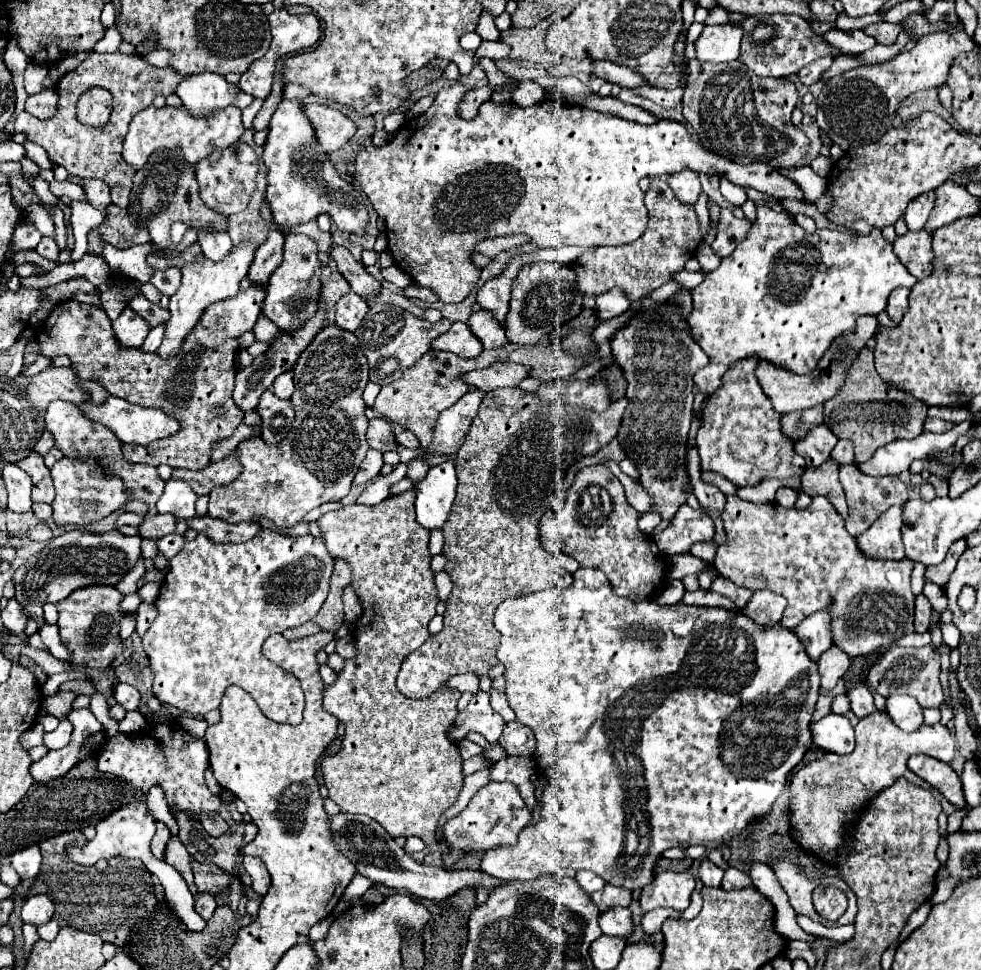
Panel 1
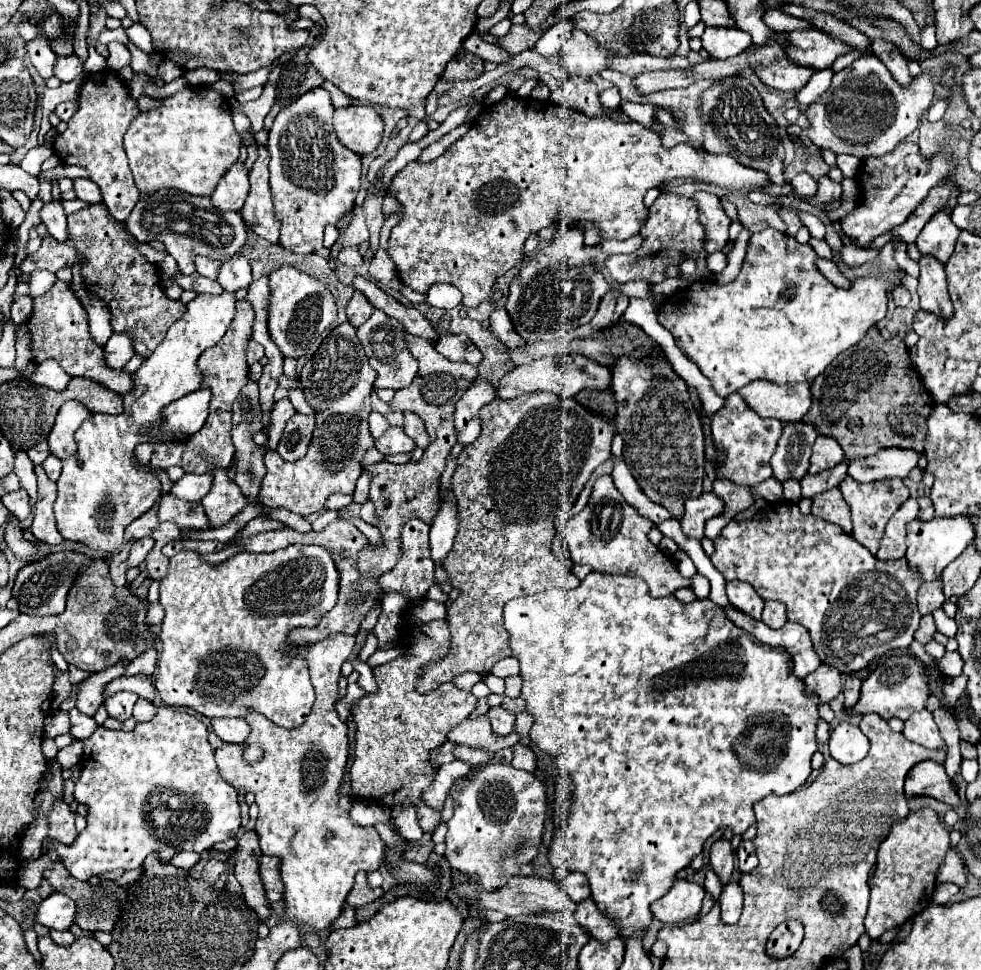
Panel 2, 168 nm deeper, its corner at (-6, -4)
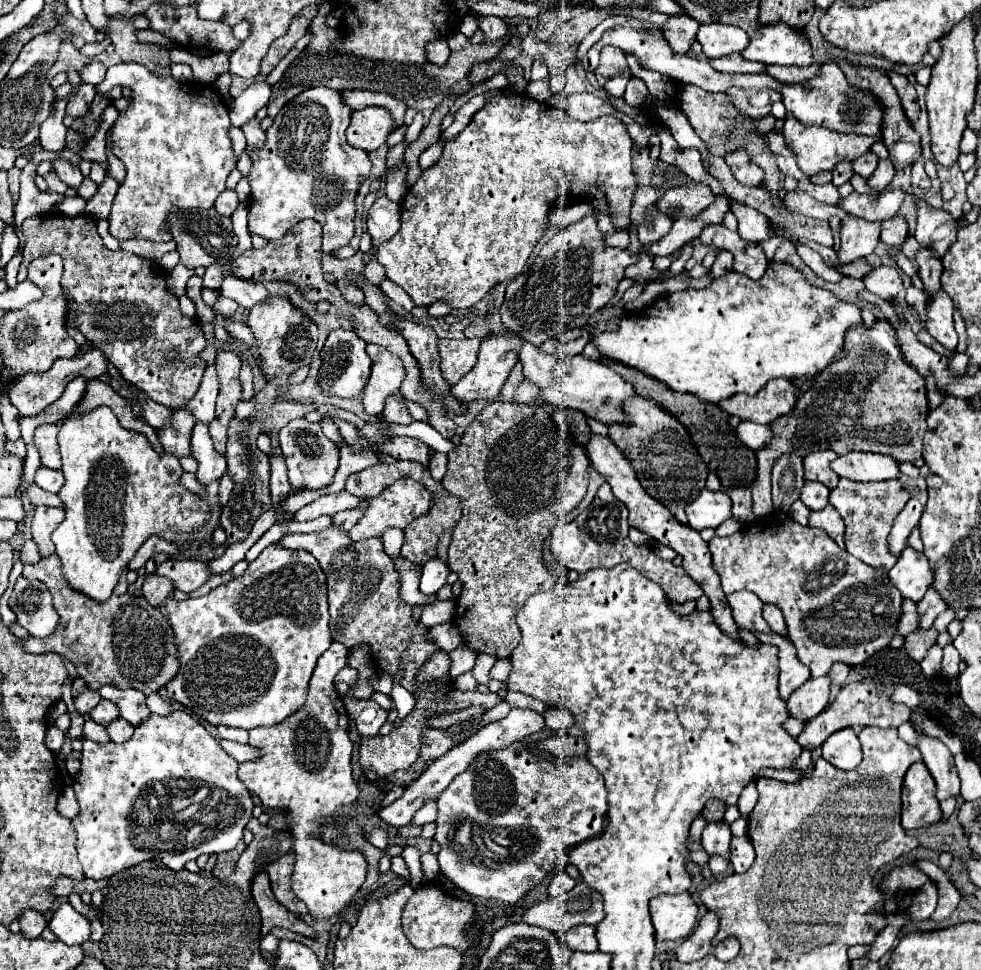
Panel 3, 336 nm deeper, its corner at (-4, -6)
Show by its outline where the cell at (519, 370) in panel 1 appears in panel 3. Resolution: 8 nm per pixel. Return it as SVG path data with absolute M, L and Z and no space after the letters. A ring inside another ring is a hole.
M581 355L567 357L555 365L555 379L557 383L553 387L541 389L543 401L581 411L587 417L593 417L605 425L627 423L627 415L623 413L623 403L635 395L635 387L627 383L619 373L615 373L605 363L589 361Z

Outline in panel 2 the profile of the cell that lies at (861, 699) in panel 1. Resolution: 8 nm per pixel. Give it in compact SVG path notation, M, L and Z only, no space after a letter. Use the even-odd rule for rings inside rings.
M849 675L847 681L845 681L843 695L845 695L845 709L851 711L851 709L857 705L857 701L859 701L859 695L861 695L861 681L859 681L857 677Z

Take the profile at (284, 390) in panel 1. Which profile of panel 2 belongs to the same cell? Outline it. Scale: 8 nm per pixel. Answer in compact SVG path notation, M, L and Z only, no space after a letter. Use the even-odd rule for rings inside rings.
M289 397L279 399L271 411L271 431L269 431L269 449L275 449L281 437L281 431L285 427L285 423L289 421L289 417L295 413L293 403L289 401Z

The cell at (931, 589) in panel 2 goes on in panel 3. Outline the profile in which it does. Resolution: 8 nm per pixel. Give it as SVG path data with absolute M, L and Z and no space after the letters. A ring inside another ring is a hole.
M905 601L903 603L903 611L901 611L901 617L899 617L899 623L897 623L897 633L907 637L911 631L915 631L917 627L917 607L913 605L913 601Z

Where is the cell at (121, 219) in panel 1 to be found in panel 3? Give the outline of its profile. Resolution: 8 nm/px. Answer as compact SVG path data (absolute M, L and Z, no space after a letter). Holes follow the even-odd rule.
M61 213L53 215L39 215L25 219L21 225L21 233L25 235L25 249L23 249L23 263L17 275L21 283L27 277L27 267L35 257L57 253L63 257L65 273L61 279L61 287L65 291L65 301L69 311L75 311L75 329L79 329L95 349L99 349L111 365L115 365L125 381L135 385L137 389L145 391L153 401L165 405L169 409L183 409L193 397L201 377L203 377L203 361L199 353L207 347L207 339L197 319L191 319L181 313L179 301L175 295L167 291L166 273L155 262L149 261L129 251L109 251L103 245L103 239L97 233L97 221L91 215L67 217ZM170 351L179 353L175 362L171 362Z

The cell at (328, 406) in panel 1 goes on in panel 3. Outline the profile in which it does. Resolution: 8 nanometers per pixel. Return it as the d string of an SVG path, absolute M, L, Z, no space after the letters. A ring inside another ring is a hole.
M335 329L329 333L325 347L321 351L321 369L319 369L319 387L329 395L339 397L359 397L363 391L363 385L367 383L367 377L371 373L371 361L365 351L365 341L355 337L353 329Z

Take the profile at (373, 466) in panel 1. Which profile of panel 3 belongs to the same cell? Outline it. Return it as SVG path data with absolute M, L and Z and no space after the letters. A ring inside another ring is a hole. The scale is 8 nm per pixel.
M363 503L359 509L351 509L351 511L343 511L343 513L335 513L331 525L337 525L337 527L341 527L343 531L349 531L349 529L355 525L355 521L359 519L359 513L363 513L365 507L367 507L367 505Z

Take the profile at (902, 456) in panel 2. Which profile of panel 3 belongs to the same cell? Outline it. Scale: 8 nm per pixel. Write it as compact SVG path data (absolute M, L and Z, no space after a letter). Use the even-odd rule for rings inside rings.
M847 453L831 463L831 469L851 481L887 481L899 475L897 461L875 453Z

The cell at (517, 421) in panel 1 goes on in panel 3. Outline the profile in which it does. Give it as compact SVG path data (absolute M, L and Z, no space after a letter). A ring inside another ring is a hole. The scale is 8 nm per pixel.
M489 403L465 429L455 449L449 451L449 465L441 485L461 501L463 509L463 517L453 529L447 563L463 583L463 591L455 603L455 623L461 629L463 643L477 653L487 653L495 659L511 657L521 639L515 613L531 595L557 585L557 579L547 571L541 559L541 545L559 519L573 511L585 497L589 483L587 469L585 449L573 441L569 431L559 429L553 413L519 403Z

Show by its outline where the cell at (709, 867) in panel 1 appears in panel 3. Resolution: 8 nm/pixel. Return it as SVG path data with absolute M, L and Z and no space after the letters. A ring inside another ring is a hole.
M717 821L717 823L709 823L703 829L703 849L709 855L721 855L721 857L729 857L729 843L731 843L731 829L729 823L725 821Z

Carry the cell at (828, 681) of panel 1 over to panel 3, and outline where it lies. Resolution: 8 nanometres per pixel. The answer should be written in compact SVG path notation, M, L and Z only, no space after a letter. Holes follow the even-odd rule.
M817 677L805 681L791 697L787 699L787 711L789 717L801 719L801 721L811 721L817 717L827 705L829 705L829 681L827 677Z

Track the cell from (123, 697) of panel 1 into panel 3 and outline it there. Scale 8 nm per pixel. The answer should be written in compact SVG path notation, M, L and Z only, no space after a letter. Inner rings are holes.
M101 699L101 701L97 703L97 707L93 707L93 709L91 709L89 717L91 717L95 723L99 723L99 725L107 727L113 719L117 719L117 717L119 717L119 713L117 713L117 707L115 707L111 701Z

